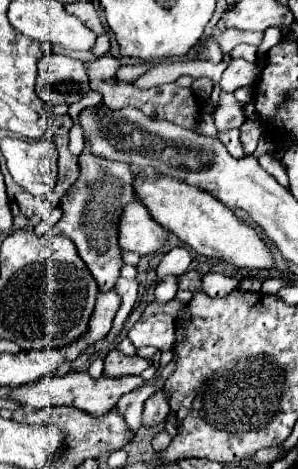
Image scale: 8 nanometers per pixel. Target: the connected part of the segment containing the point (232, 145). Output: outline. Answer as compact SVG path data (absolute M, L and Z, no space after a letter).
M237 128L219 132L217 138L227 146L227 150L229 150L231 156L235 156L235 158L241 158L241 156L243 156L243 146L241 146L241 142L239 142L239 130L237 130Z

